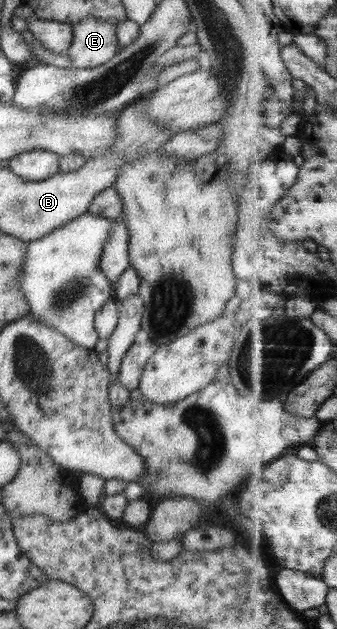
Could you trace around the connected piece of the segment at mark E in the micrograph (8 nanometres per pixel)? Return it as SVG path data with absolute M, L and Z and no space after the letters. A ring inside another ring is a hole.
M86 16L72 25L72 39L66 52L75 68L93 68L107 62L119 49L116 23Z

